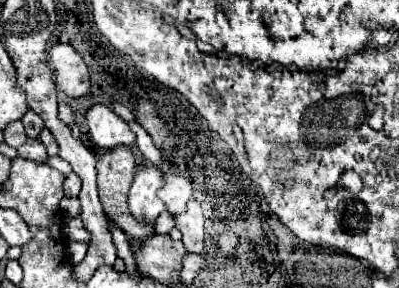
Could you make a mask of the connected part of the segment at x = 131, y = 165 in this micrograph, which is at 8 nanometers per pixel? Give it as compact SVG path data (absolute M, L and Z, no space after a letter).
M118 147L118 149L112 149L112 151L104 153L98 159L96 169L98 169L98 193L100 193L100 203L104 207L106 219L112 221L114 225L118 225L130 239L142 239L146 235L154 235L152 225L142 225L142 223L134 221L134 217L130 217L130 211L128 211L126 197L128 197L128 189L132 185L132 177L136 173L136 163L134 163L132 149L130 147Z

